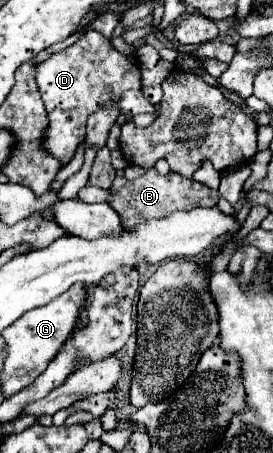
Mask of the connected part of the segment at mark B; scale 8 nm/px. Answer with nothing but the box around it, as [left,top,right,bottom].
[108,168,220,228]

